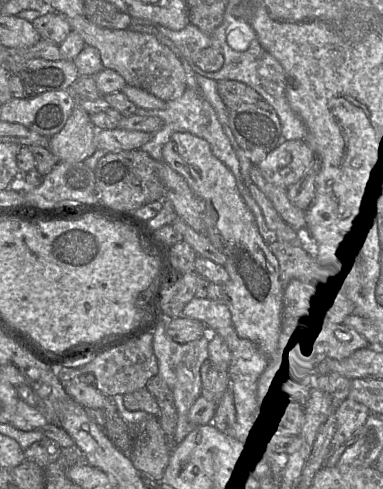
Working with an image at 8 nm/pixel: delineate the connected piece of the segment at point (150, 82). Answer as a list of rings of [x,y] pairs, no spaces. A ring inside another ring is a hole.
[[[84,16],[65,17],[71,30],[77,32],[85,45],[95,47],[104,68],[120,74],[131,85],[143,89],[165,102],[181,97],[186,91],[186,74],[178,57],[154,35],[130,29],[108,29],[89,22]]]

